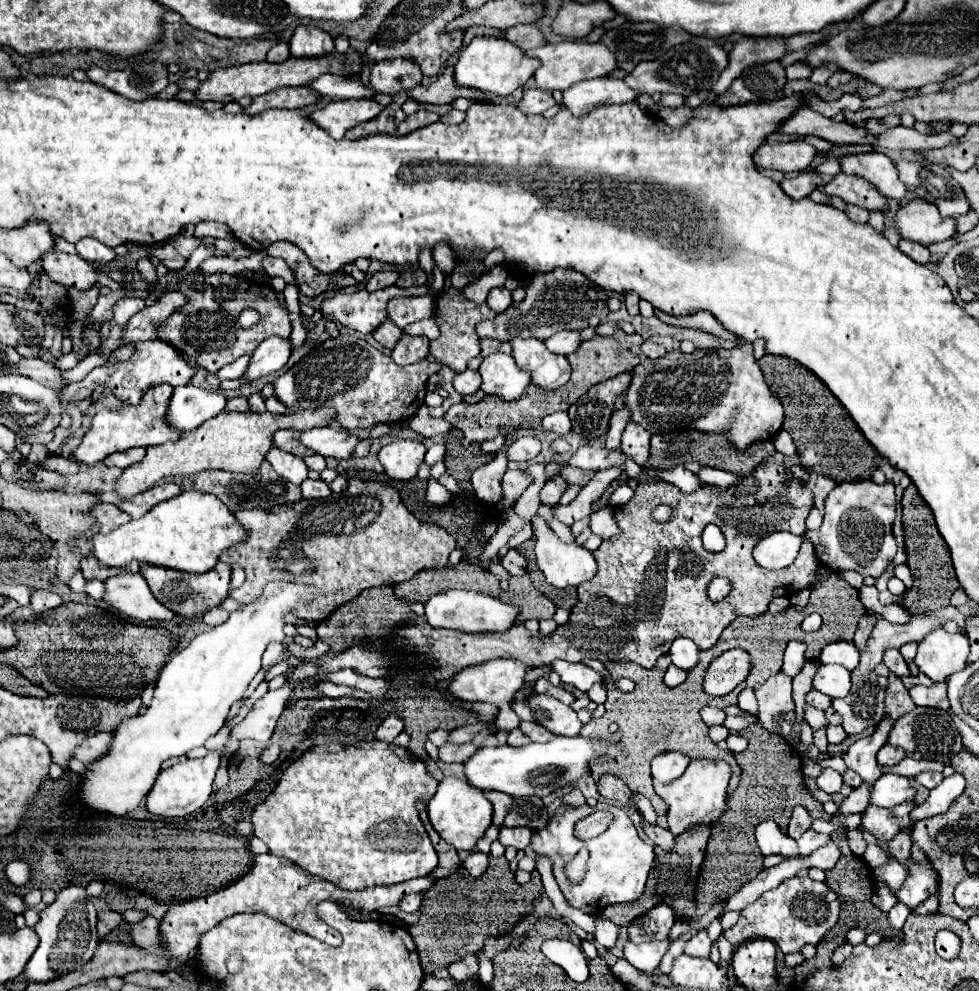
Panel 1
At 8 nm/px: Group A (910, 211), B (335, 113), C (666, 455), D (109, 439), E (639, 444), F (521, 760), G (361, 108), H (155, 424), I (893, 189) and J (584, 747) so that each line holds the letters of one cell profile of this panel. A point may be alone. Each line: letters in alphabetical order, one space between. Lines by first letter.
A
B G
C
D H
E
F J
I

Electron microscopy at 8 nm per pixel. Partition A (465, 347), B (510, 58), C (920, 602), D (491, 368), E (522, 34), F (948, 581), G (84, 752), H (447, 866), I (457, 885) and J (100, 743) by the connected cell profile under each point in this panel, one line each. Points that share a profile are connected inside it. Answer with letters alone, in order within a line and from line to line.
A
B
C F
D
E
G J
H
I

